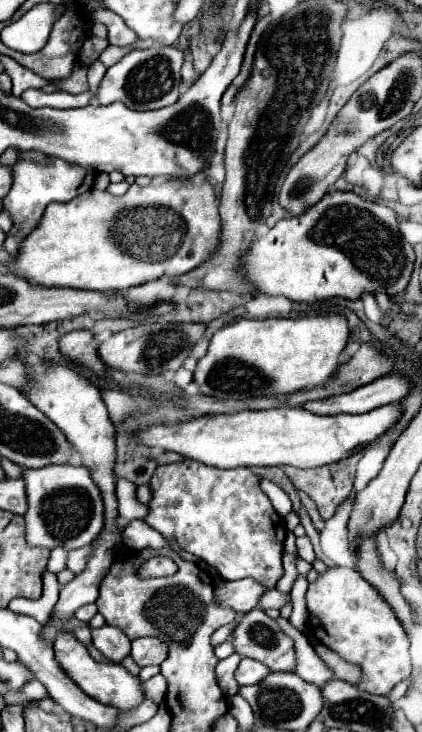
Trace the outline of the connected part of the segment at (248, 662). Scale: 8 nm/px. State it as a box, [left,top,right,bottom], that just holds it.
[235,658,269,686]

